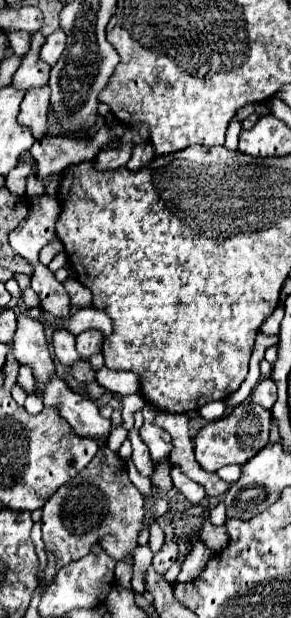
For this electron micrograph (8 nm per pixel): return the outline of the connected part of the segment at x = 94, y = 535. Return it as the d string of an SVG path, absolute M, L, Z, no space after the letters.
M101 447L93 461L79 473L61 485L55 495L43 507L43 543L47 553L47 569L45 569L45 585L51 583L55 573L81 557L85 557L95 543L109 553L111 559L123 561L133 555L141 531L141 523L145 519L145 499L137 491L137 487L127 477L127 463L111 453L109 447Z

